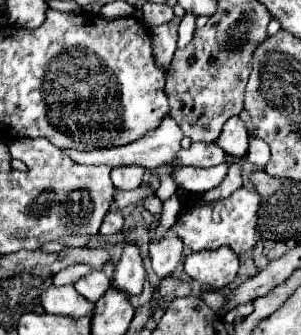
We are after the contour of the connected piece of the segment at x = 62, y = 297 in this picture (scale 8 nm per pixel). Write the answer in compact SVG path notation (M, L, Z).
M48 286L40 294L40 304L48 314L84 316L94 312L94 306L90 302L84 302L84 298L76 294L74 286Z

